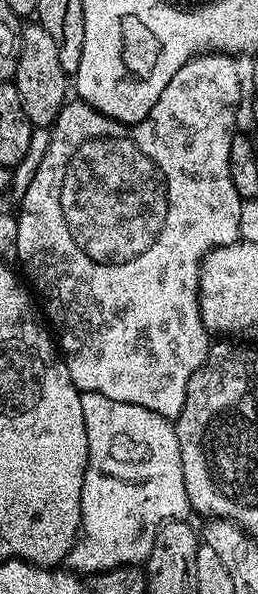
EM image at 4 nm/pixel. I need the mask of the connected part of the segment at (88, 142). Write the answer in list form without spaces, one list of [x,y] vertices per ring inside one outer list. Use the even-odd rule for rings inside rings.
[[[202,53],[192,58],[191,61],[186,62],[178,71],[178,75],[174,75],[174,79],[170,79],[170,83],[166,83],[166,91],[162,91],[162,95],[158,99],[158,103],[154,103],[154,107],[146,115],[146,119],[137,121],[135,125],[123,125],[120,121],[115,121],[112,117],[107,117],[93,109],[83,99],[69,100],[61,107],[60,113],[56,117],[54,124],[51,126],[51,137],[49,139],[49,149],[46,151],[45,158],[42,159],[41,166],[38,167],[37,174],[34,175],[33,182],[30,183],[29,190],[26,191],[20,209],[18,208],[18,216],[16,222],[18,223],[18,251],[16,252],[16,261],[19,268],[24,268],[23,276],[29,277],[32,280],[31,288],[38,294],[40,292],[39,300],[42,302],[42,313],[49,317],[47,320],[60,328],[60,337],[58,333],[58,348],[66,358],[68,363],[68,370],[70,371],[70,379],[74,383],[74,387],[79,389],[81,393],[101,393],[115,401],[122,403],[134,403],[146,407],[150,411],[154,411],[158,415],[175,419],[175,417],[182,411],[182,403],[186,403],[186,383],[190,383],[190,375],[194,375],[194,371],[198,367],[204,365],[204,360],[207,359],[210,352],[210,334],[208,328],[202,323],[202,315],[200,314],[200,262],[204,260],[204,256],[212,249],[217,249],[223,245],[232,245],[235,241],[241,240],[240,224],[238,223],[238,215],[240,214],[241,197],[234,187],[234,179],[230,179],[230,143],[234,136],[232,124],[236,121],[236,108],[240,105],[240,69],[236,66],[237,58],[227,53]]]

